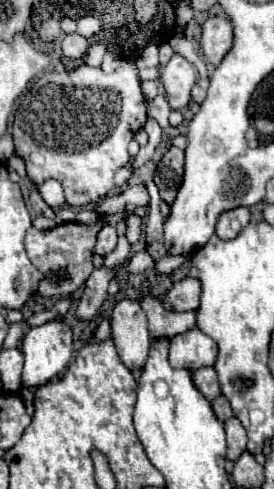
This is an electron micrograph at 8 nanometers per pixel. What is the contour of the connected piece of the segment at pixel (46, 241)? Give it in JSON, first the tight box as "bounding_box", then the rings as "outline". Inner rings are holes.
{"bounding_box":[26,220,104,296],"outline":[[[100,220],[96,226],[84,226],[78,222],[70,222],[70,224],[60,224],[52,230],[36,230],[30,228],[26,234],[26,252],[32,260],[32,264],[44,274],[44,280],[38,286],[38,294],[42,296],[72,296],[84,282],[86,278],[92,274],[94,266],[92,266],[92,254],[94,254],[94,242],[96,242],[96,234],[98,230],[104,226],[104,220]],[[54,272],[66,272],[66,276],[60,282],[52,280]]]}

